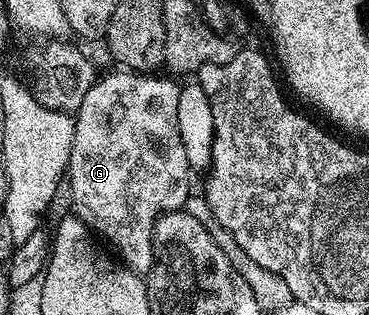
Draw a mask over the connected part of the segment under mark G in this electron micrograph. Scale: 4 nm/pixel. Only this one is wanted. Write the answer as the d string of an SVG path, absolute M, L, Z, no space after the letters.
M115 69L112 75L100 74L96 78L85 93L85 101L81 101L78 111L73 115L73 149L66 173L69 183L71 179L74 214L104 244L111 243L110 250L118 256L124 267L140 273L150 272L155 263L153 225L166 211L180 210L193 191L193 169L189 165L189 157L185 157L185 145L181 145L181 129L177 129L177 97L180 84L171 79L155 78L159 77L126 69Z

